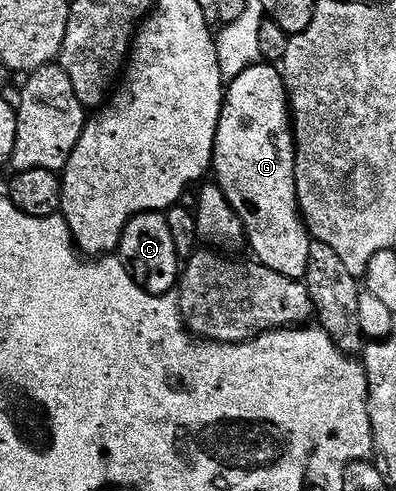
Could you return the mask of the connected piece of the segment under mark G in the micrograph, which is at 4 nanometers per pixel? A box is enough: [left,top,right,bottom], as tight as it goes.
[212,61,311,280]

